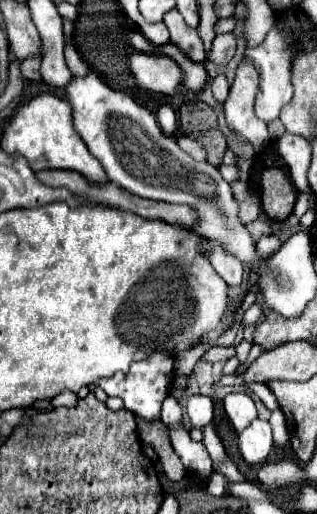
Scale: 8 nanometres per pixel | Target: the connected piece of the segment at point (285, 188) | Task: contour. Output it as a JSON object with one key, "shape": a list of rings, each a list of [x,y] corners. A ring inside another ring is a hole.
{"shape":[[[267,168],[261,180],[261,206],[271,220],[285,220],[295,206],[297,190],[279,168]]]}

